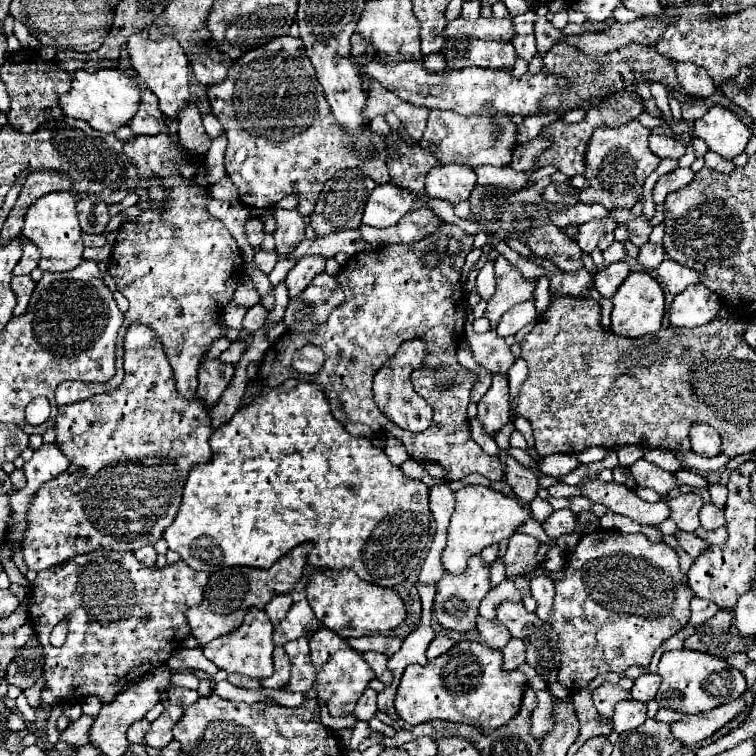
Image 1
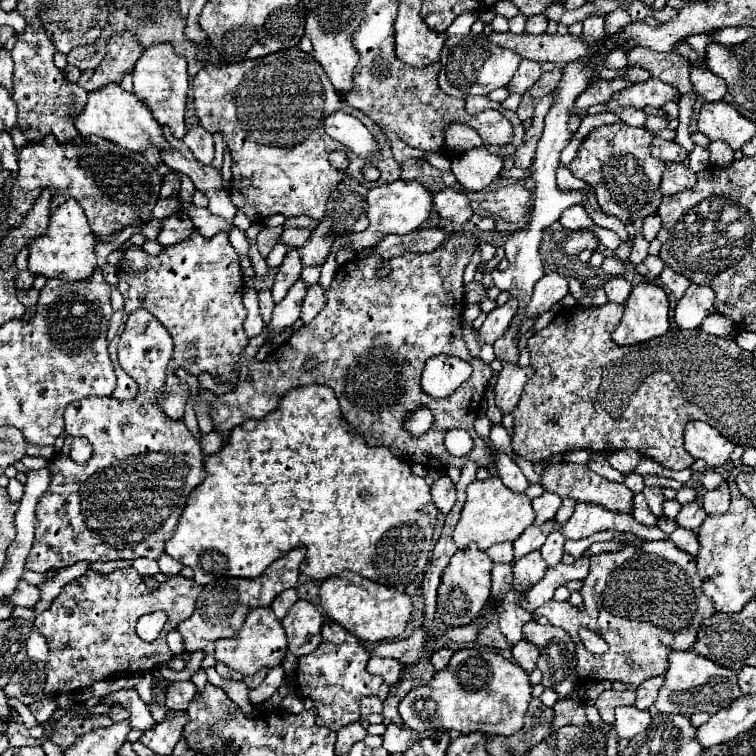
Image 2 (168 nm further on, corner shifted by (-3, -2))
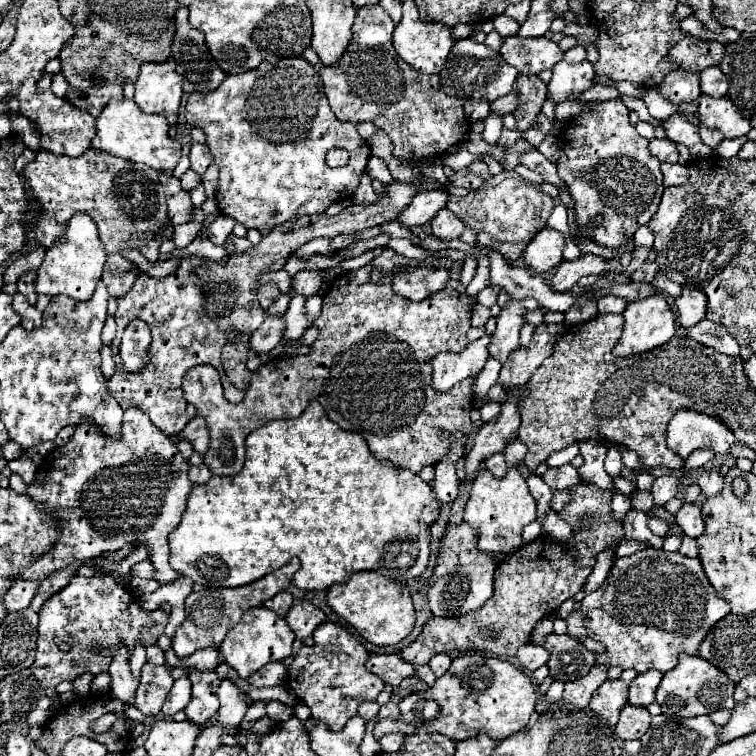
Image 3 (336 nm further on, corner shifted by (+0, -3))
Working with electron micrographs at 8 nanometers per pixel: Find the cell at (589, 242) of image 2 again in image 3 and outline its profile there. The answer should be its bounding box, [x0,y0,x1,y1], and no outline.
[522,228,564,274]

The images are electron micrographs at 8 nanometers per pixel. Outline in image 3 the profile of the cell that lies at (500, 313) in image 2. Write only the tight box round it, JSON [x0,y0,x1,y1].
[432,336,490,392]

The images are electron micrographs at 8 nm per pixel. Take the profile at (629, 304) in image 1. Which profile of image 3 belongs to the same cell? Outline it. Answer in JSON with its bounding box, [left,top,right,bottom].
[614,294,676,358]

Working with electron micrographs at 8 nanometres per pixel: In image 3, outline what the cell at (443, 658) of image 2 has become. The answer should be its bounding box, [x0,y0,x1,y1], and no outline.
[428,654,452,678]

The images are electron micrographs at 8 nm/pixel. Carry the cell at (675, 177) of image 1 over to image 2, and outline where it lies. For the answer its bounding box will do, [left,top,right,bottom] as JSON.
[661,163,697,195]

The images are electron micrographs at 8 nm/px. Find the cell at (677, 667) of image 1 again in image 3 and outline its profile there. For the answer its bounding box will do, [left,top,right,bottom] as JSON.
[656,654,734,718]

